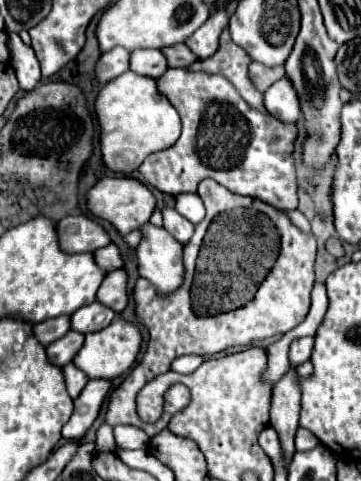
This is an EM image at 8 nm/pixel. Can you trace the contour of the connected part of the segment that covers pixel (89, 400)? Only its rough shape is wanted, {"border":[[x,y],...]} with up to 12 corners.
{"border":[[89,380],[63,426],[65,440],[81,440],[111,390],[111,380]]}

